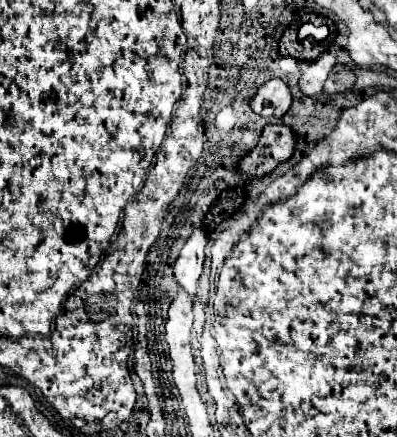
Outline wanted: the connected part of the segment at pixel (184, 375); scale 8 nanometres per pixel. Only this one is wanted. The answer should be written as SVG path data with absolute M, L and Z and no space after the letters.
M179 288L179 296L169 306L169 318L165 324L165 340L169 344L173 360L173 380L183 390L185 384L193 384L195 358L189 344L189 332L193 324L193 298Z

